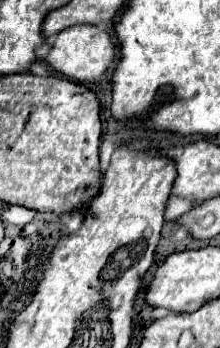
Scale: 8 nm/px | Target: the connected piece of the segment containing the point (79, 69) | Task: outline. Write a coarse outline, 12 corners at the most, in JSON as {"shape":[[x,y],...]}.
{"shape":[[97,25],[61,31],[43,61],[73,81],[99,79],[115,59]]}

